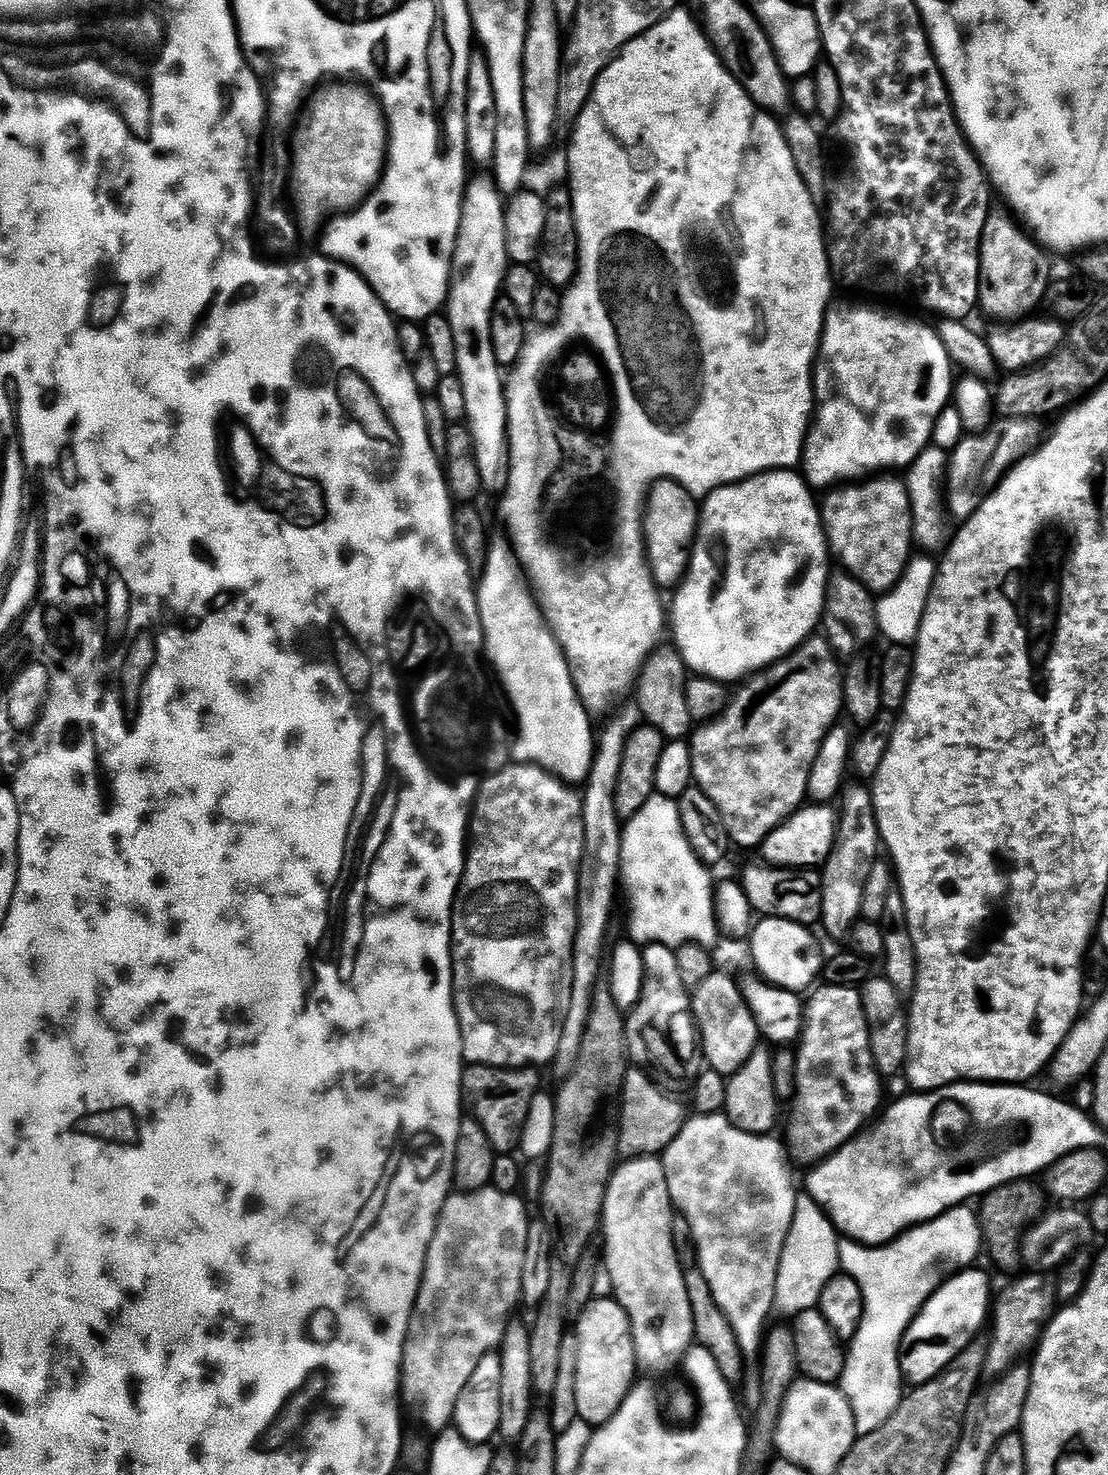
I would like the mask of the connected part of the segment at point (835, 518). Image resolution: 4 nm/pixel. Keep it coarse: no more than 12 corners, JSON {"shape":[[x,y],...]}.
{"shape":[[903,479],[840,486],[822,500],[839,567],[872,594],[914,549]]}

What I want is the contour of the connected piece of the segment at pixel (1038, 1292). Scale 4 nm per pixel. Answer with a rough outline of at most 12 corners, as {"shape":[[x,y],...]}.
{"shape":[[1044,1274],[995,1305],[983,1375],[999,1378],[1039,1345],[1057,1307]]}

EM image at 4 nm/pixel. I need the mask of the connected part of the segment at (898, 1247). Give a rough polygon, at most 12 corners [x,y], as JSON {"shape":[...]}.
{"shape":[[968,1206],[888,1244],[841,1239],[864,1317],[840,1391],[857,1437],[903,1401],[900,1344],[940,1272],[982,1256]]}

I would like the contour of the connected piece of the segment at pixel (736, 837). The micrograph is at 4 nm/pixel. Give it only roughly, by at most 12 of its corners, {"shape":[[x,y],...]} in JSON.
{"shape":[[813,634],[691,733],[692,779],[759,849],[844,712]]}

